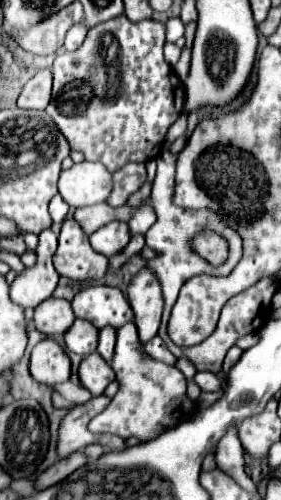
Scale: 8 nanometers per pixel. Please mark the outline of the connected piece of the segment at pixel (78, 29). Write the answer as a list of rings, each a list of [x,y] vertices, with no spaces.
[[[81,22],[81,24],[75,24],[69,32],[67,32],[67,38],[65,38],[65,50],[77,50],[81,44],[83,44],[83,40],[85,40],[85,36],[87,36],[87,30],[85,30],[85,24]]]

